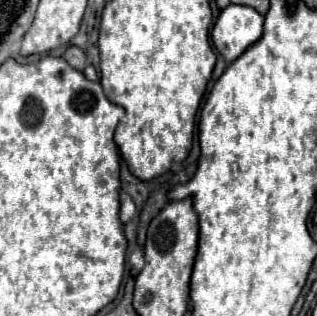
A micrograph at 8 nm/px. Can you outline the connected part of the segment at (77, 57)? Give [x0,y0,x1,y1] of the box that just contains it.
[64,47,86,71]

